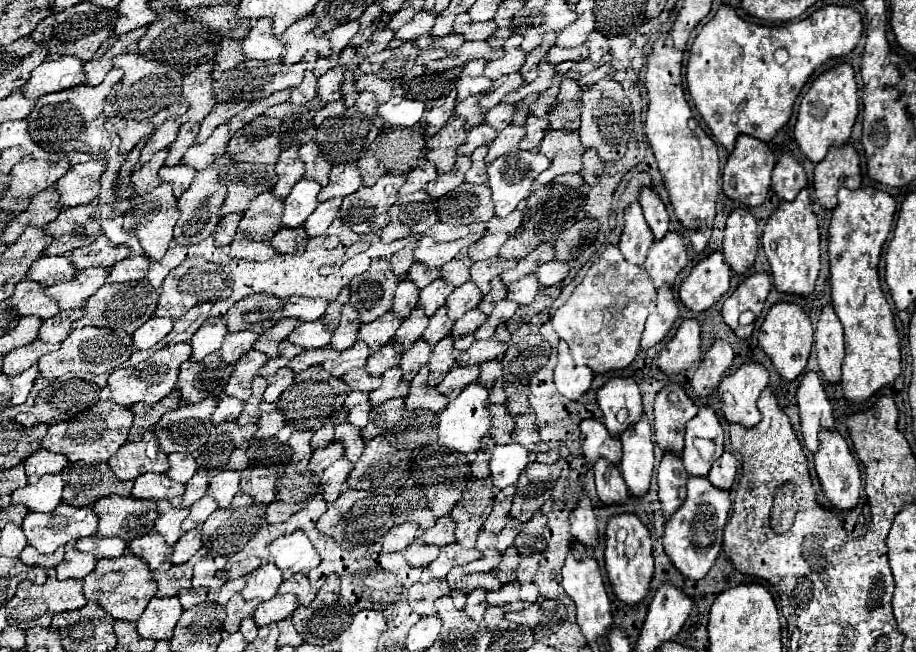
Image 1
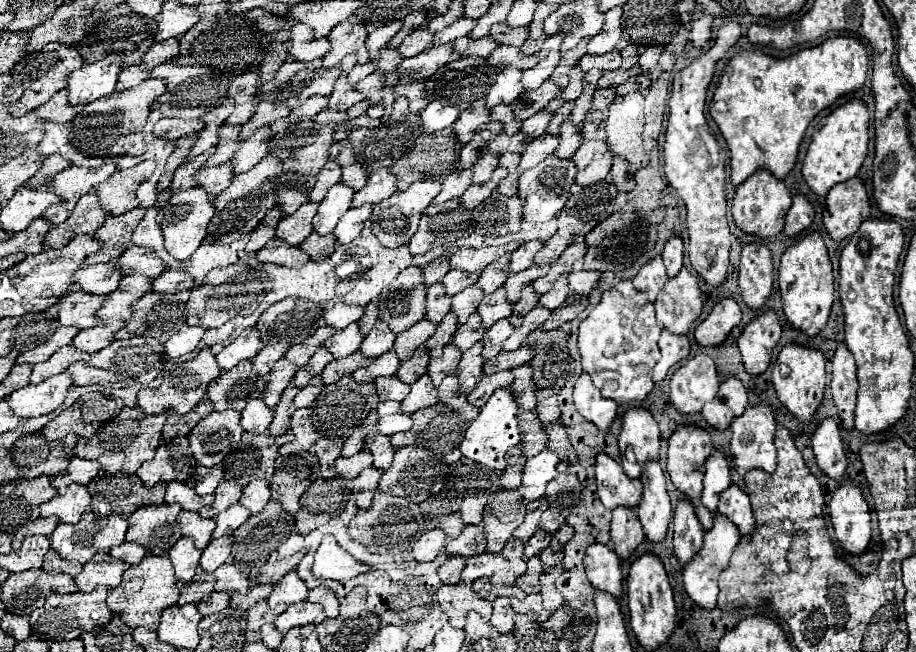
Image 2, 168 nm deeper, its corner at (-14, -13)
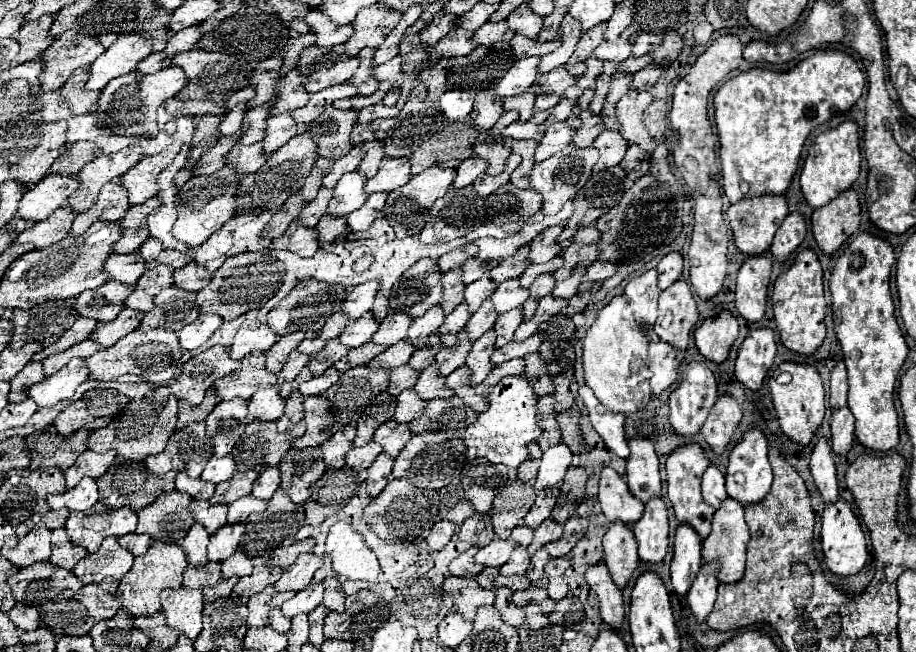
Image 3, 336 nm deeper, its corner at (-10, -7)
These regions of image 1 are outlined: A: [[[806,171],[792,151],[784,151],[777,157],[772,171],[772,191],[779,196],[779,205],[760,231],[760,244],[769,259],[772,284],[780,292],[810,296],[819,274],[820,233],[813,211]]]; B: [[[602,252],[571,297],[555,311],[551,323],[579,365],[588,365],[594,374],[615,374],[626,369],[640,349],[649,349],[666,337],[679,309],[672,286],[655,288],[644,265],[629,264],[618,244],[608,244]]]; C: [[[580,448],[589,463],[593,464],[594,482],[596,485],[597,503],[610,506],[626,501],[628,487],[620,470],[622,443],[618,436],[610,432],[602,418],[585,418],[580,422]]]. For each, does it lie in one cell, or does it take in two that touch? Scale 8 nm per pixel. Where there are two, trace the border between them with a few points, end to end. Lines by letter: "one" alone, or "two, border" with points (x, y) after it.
A: two, border (808, 186), (806, 185), (791, 200), (780, 199)
B: two, border (657, 289), (655, 307), (645, 319), (639, 342), (640, 348)
C: two, border (594, 464), (601, 456), (619, 464)

